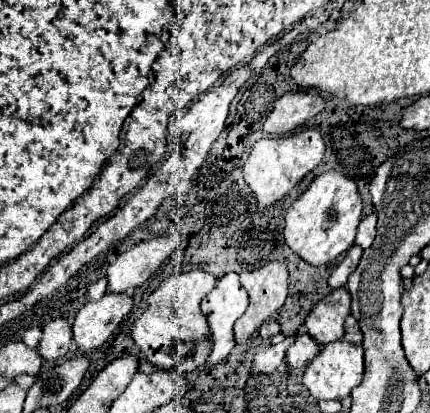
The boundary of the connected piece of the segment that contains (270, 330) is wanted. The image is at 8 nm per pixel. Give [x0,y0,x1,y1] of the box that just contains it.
[260,319,280,339]

